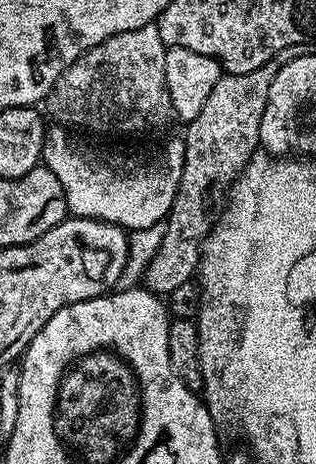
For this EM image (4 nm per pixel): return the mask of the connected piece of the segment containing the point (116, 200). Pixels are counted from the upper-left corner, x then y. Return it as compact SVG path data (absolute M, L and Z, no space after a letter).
M50 134L47 147L47 166L64 185L70 210L76 216L82 219L102 219L105 223L115 222L129 233L145 231L157 222L168 219L172 203L177 196L177 186L181 183L185 147L173 147L173 155L169 155L169 171L165 171L165 175L133 179L133 183L124 185L111 185L105 183L105 179L97 179L97 175L89 175L89 171L82 169L77 159L69 159L69 154L66 153L67 145L60 134Z

